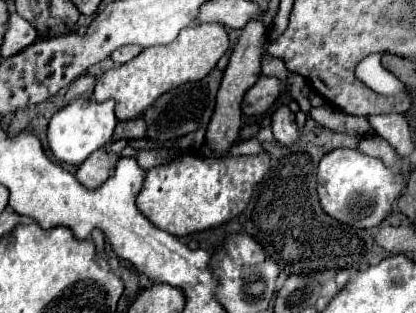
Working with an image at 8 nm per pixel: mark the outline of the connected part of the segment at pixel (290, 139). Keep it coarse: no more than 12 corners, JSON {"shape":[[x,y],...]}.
{"shape":[[280,106],[272,116],[272,134],[284,146],[300,138],[294,114]]}

